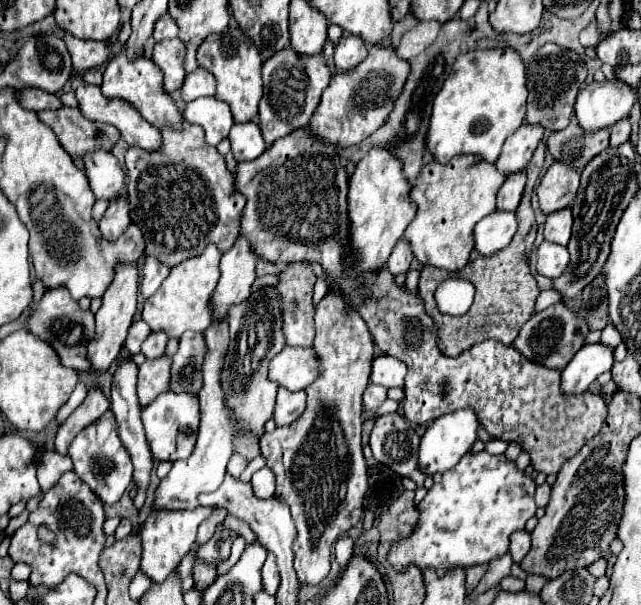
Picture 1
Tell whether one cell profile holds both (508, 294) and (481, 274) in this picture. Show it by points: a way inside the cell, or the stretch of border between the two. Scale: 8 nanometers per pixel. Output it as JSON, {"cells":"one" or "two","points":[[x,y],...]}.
{"cells":"one","points":[[504,296]]}

